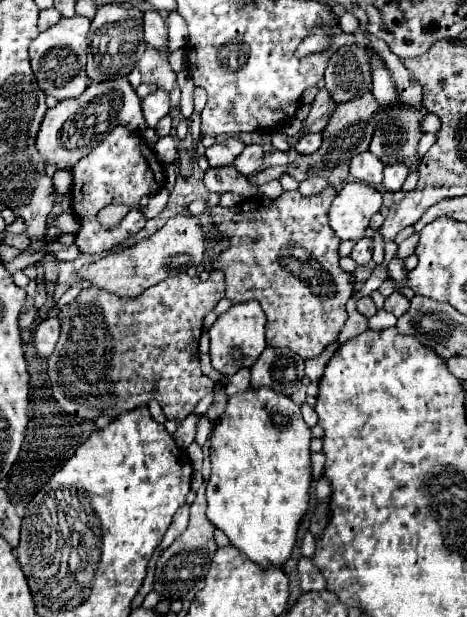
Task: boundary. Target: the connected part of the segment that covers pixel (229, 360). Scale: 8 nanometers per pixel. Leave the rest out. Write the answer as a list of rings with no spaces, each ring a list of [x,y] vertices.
[[[256,301],[232,305],[226,313],[222,313],[216,319],[216,323],[208,329],[212,367],[218,369],[222,375],[234,375],[238,369],[250,367],[266,347],[264,325],[266,325],[266,317],[260,303]]]

